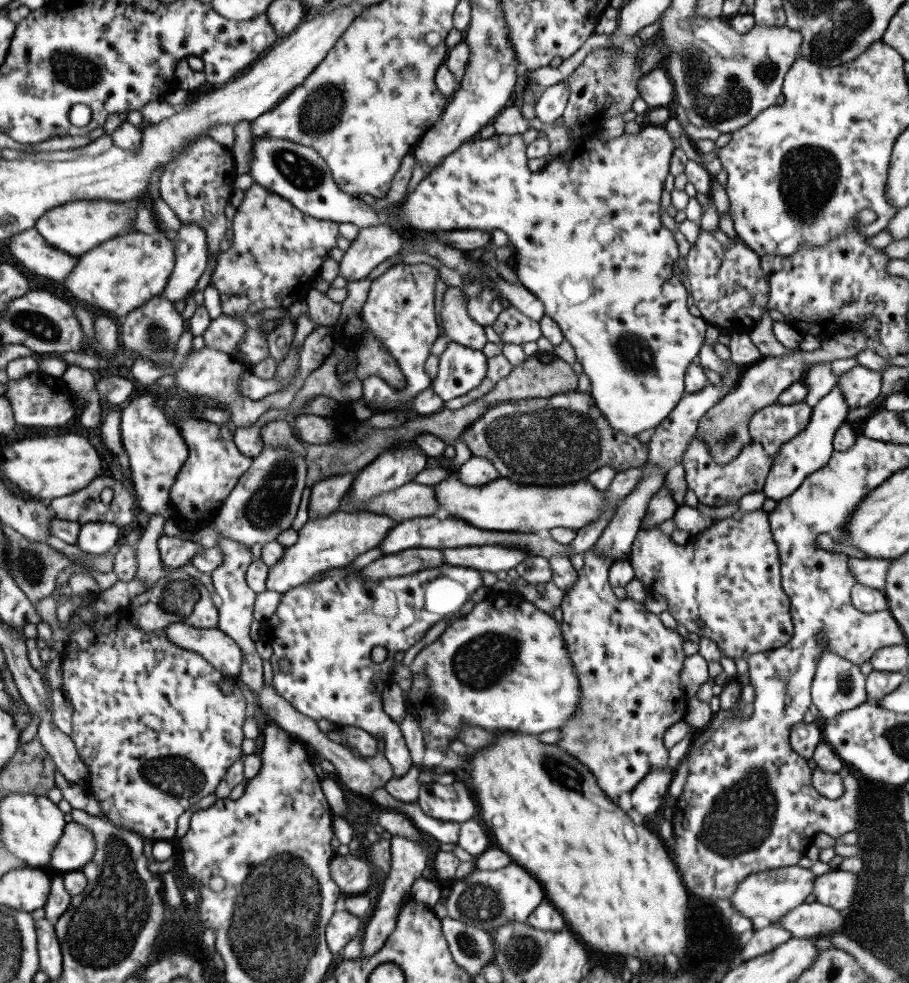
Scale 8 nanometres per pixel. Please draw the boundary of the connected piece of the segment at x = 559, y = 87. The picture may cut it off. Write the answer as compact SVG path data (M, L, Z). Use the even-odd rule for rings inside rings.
M565 81L545 87L534 102L534 116L541 122L552 123L564 111L568 99L568 86Z

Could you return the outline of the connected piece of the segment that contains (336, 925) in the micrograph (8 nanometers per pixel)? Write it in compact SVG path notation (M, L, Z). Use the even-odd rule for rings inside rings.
M335 911L324 928L324 939L326 947L333 953L339 952L348 940L351 940L361 922L358 917L349 914L347 911Z

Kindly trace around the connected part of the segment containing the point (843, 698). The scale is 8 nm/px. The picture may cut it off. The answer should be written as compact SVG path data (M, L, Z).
M823 649L819 655L814 675L810 685L810 702L819 711L818 716L826 720L837 717L846 710L856 708L866 700L866 692L864 690L864 682L866 676L859 671L859 667L838 654L831 652L829 649Z

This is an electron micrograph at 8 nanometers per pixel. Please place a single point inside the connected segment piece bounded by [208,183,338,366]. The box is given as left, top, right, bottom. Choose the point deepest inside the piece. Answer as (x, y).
(274, 248)

